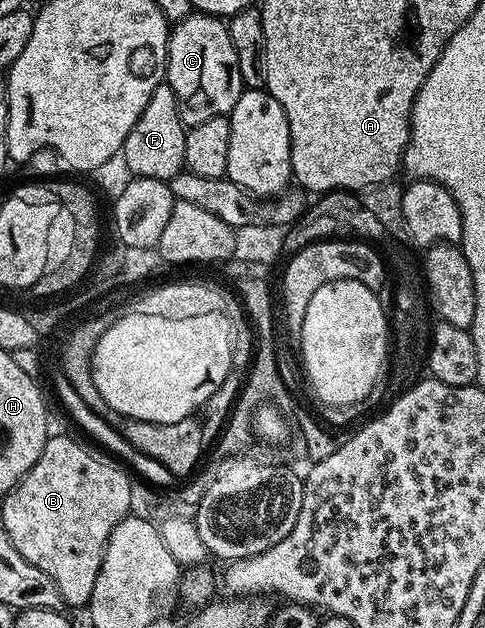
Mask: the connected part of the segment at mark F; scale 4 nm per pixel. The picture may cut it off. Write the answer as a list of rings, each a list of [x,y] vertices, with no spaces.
[[[163,81],[156,89],[156,93],[148,97],[148,105],[144,105],[144,113],[140,113],[136,125],[132,125],[132,133],[128,133],[124,141],[120,159],[126,162],[131,176],[169,181],[185,168],[184,141],[187,130],[178,115],[176,93],[170,88],[169,83]]]

